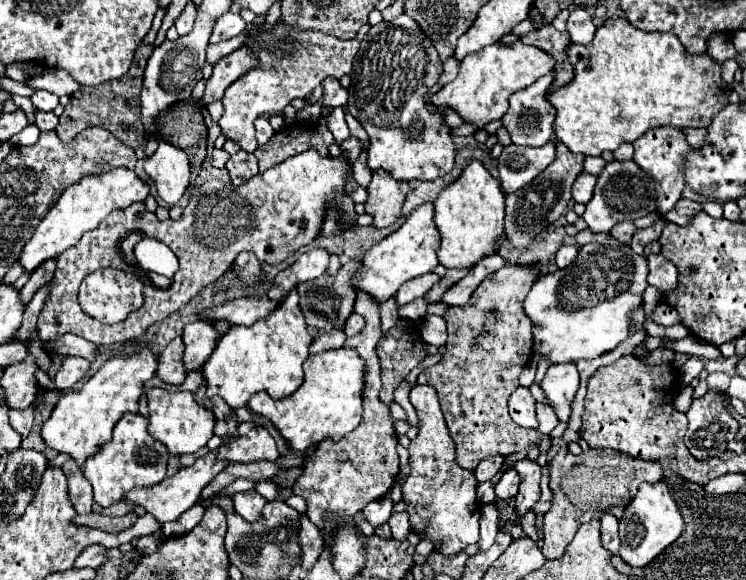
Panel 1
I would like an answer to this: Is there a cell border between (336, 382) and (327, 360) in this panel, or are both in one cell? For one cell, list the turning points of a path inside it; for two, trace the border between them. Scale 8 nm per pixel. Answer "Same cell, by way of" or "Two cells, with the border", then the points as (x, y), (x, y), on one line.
Same cell, by way of (337, 369)

